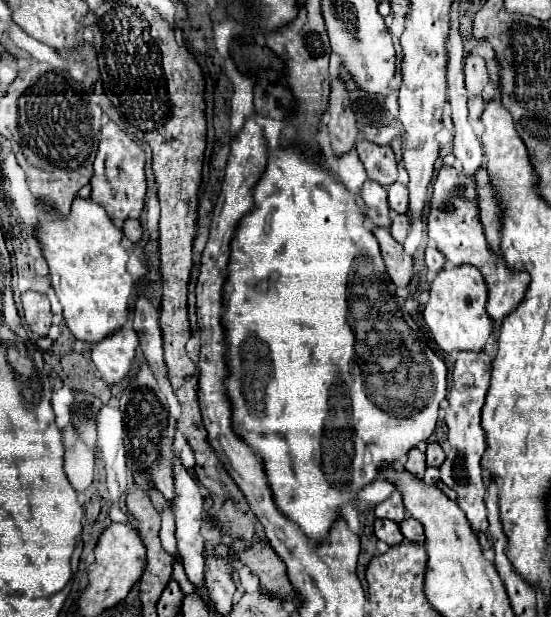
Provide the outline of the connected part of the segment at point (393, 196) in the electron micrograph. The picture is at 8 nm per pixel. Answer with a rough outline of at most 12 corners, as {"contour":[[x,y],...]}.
{"contour":[[401,182],[389,186],[389,206],[405,214],[409,192]]}

